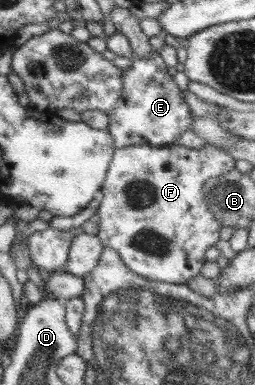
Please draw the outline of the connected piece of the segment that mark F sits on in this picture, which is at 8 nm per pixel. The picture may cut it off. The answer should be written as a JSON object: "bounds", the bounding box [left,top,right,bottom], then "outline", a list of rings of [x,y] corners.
{"bounds":[96,145,235,284],"outline":[[[170,145],[166,147],[156,146],[123,146],[115,148],[113,150],[113,156],[110,159],[105,180],[100,185],[99,192],[102,193],[101,201],[96,209],[96,216],[98,216],[98,231],[96,232],[96,238],[101,242],[103,247],[111,248],[118,254],[120,260],[130,269],[142,278],[147,278],[153,281],[169,282],[172,284],[185,284],[190,278],[194,278],[196,274],[199,274],[201,266],[204,261],[204,252],[206,249],[210,249],[211,246],[218,242],[218,231],[221,228],[221,224],[214,220],[212,213],[206,206],[205,198],[202,194],[202,187],[204,182],[208,178],[218,177],[235,166],[235,160],[229,157],[224,151],[219,148],[214,148],[210,145],[202,145],[198,149],[190,149],[180,145]]]}

